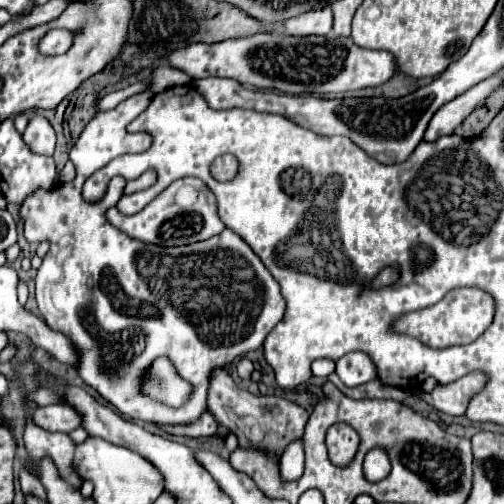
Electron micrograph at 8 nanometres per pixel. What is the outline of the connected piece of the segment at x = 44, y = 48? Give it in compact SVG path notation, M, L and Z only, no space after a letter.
M50 30L42 36L38 50L44 56L58 56L62 52L70 50L70 44L74 42L74 32L66 32L66 30Z

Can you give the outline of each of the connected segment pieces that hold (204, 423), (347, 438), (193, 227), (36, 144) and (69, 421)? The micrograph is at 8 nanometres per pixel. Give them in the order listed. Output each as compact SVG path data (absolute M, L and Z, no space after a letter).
M204 412L200 420L196 420L194 424L188 426L162 426L162 430L170 432L170 434L182 434L182 436L212 436L216 432L216 420L210 412Z
M334 424L326 434L326 446L332 464L346 466L358 450L358 434L348 424Z
M180 178L172 182L138 214L122 216L116 207L111 207L106 212L106 218L110 220L110 224L114 224L120 232L128 234L130 238L146 244L158 244L158 246L182 246L182 244L200 242L220 234L226 228L218 218L214 194L198 178Z
M32 114L24 130L24 140L34 152L52 156L54 144L56 144L56 132L48 118L44 118L42 114Z
M50 404L36 410L34 422L52 432L72 432L82 426L82 416L68 404Z

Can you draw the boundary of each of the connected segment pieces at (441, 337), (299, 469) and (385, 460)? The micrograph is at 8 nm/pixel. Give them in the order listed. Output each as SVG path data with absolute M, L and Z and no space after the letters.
M456 288L434 306L400 316L392 330L406 333L430 348L450 348L474 342L490 326L492 318L494 318L494 300L490 294L478 288Z
M294 440L294 444L286 446L280 458L280 470L284 480L296 480L304 472L304 446L302 440Z
M372 448L364 458L364 472L370 478L384 478L390 472L388 452L382 452L382 448Z

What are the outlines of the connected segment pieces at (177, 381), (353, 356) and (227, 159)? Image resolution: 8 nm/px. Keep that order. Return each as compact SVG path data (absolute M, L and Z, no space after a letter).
M160 356L158 360L154 360L154 364L150 364L150 368L142 376L140 388L144 396L150 396L170 408L186 404L192 396L190 382L178 376L178 370L174 368L174 364L170 364L170 360L166 360L166 356Z
M348 352L336 362L336 374L346 386L360 386L376 378L374 364L364 352Z
M226 154L226 156L216 158L216 162L212 164L212 174L214 174L214 178L218 178L218 180L230 180L230 178L236 174L236 168L238 168L236 158Z

